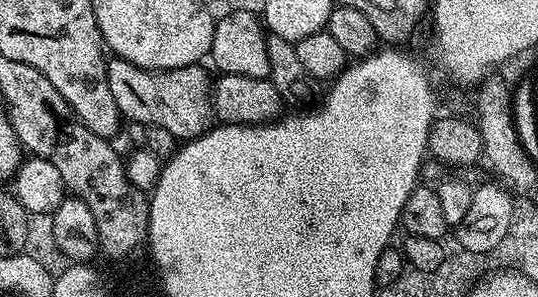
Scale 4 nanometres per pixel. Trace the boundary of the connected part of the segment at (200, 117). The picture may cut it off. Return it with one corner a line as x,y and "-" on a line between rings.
111,56
106,62
108,88
123,118
139,121
139,126
155,125
172,131
179,139
199,137
206,132
212,117
212,101
208,96
208,81
201,64
179,69
141,69
122,57

